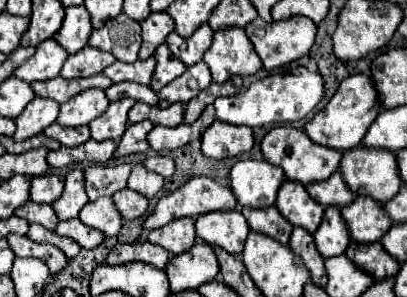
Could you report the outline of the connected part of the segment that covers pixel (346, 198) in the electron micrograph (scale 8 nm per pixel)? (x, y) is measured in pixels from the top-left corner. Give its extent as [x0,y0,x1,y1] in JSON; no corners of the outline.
[305,172,355,208]

